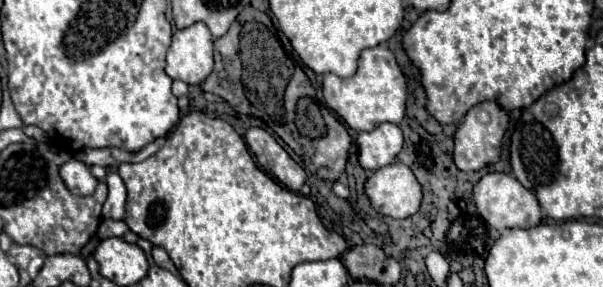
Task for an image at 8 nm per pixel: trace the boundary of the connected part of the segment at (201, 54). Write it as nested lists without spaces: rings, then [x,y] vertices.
[[[194,23],[186,29],[176,31],[172,35],[172,45],[168,47],[166,53],[166,75],[170,79],[180,79],[188,85],[200,85],[214,69],[212,51],[214,51],[214,37],[204,23]]]

